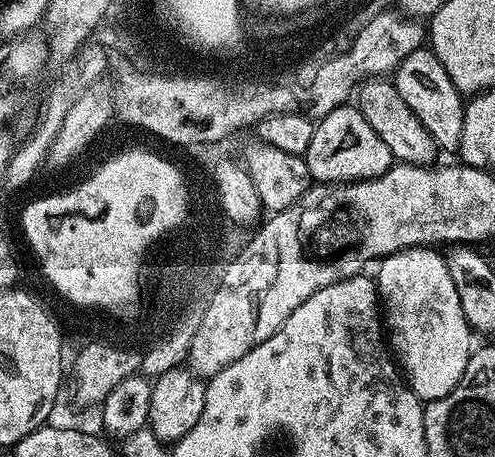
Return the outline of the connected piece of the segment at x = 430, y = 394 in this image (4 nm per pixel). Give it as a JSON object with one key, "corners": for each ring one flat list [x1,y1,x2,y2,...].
{"corners":[[409,246,380,259,377,268,375,281,387,327,387,342,409,389,425,404,447,396,447,392,459,384,467,368,469,355,475,349,475,334,463,316,459,292,455,292,455,280,451,280,451,272,447,272,444,253,427,246]]}

